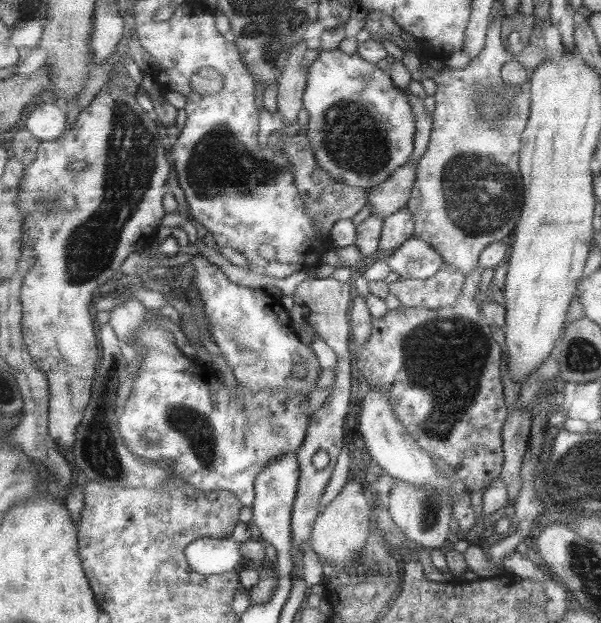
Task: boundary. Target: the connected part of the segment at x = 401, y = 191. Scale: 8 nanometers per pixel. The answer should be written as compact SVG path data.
M410 160L381 185L369 189L370 214L386 218L409 204L417 182L417 162Z

